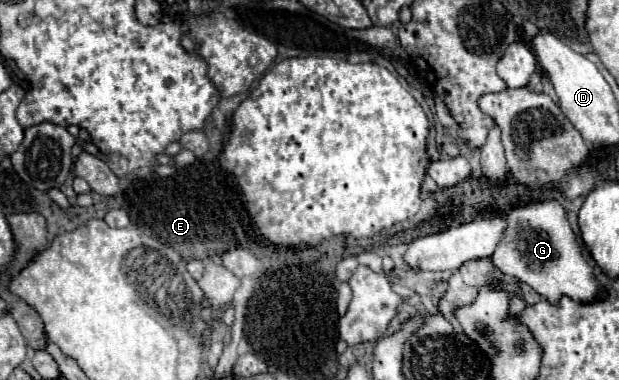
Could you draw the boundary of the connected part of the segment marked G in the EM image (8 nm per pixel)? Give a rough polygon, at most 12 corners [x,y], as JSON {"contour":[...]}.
{"contour":[[556,199],[514,205],[492,255],[558,305],[600,283]]}

